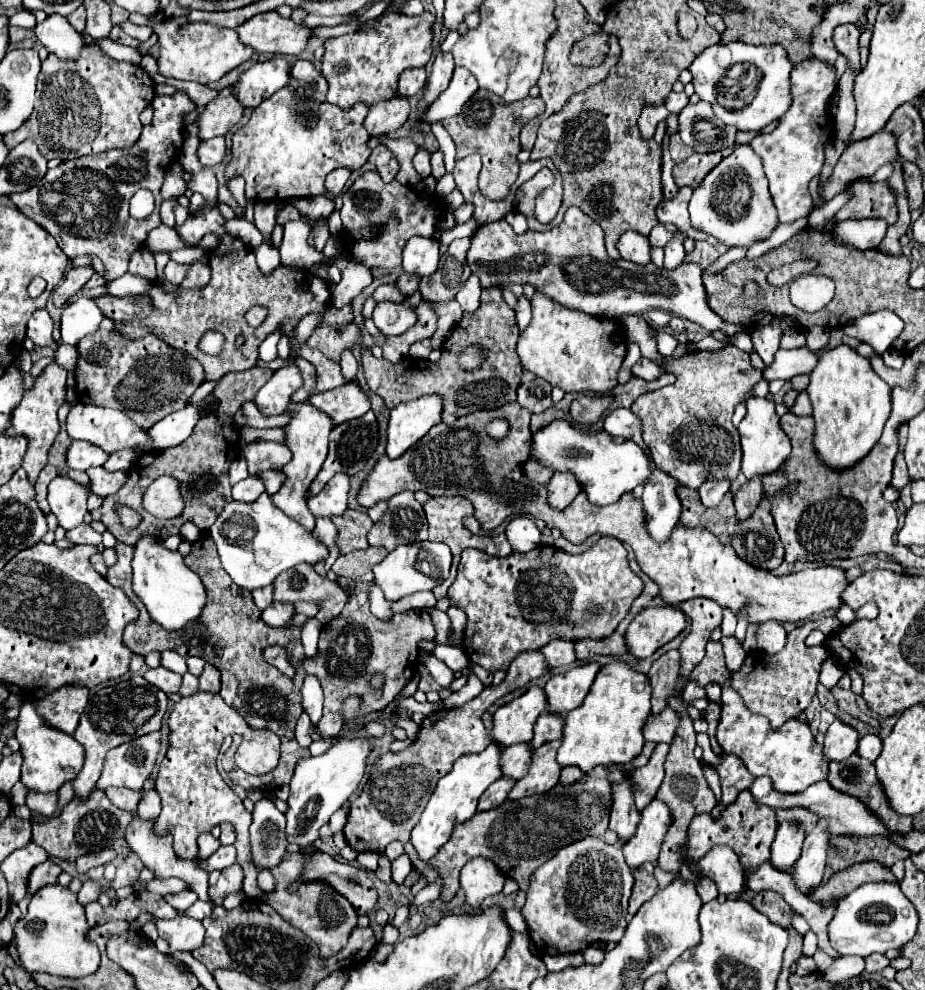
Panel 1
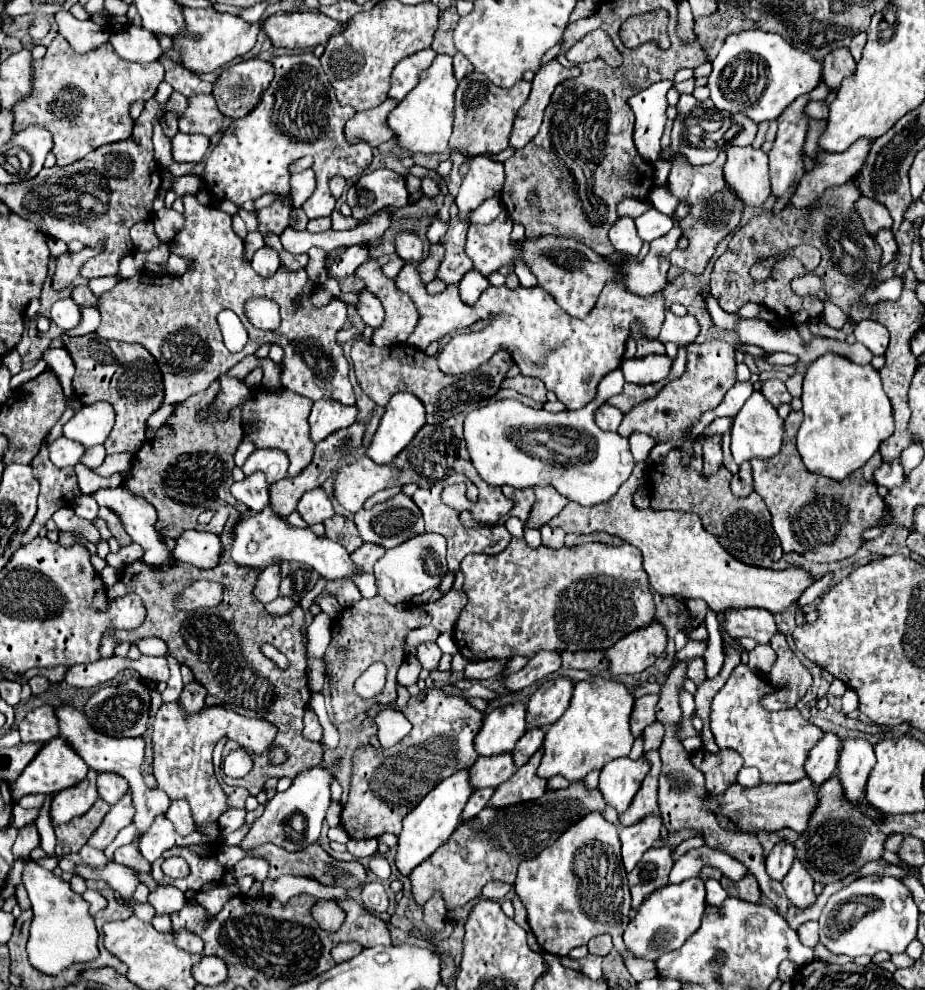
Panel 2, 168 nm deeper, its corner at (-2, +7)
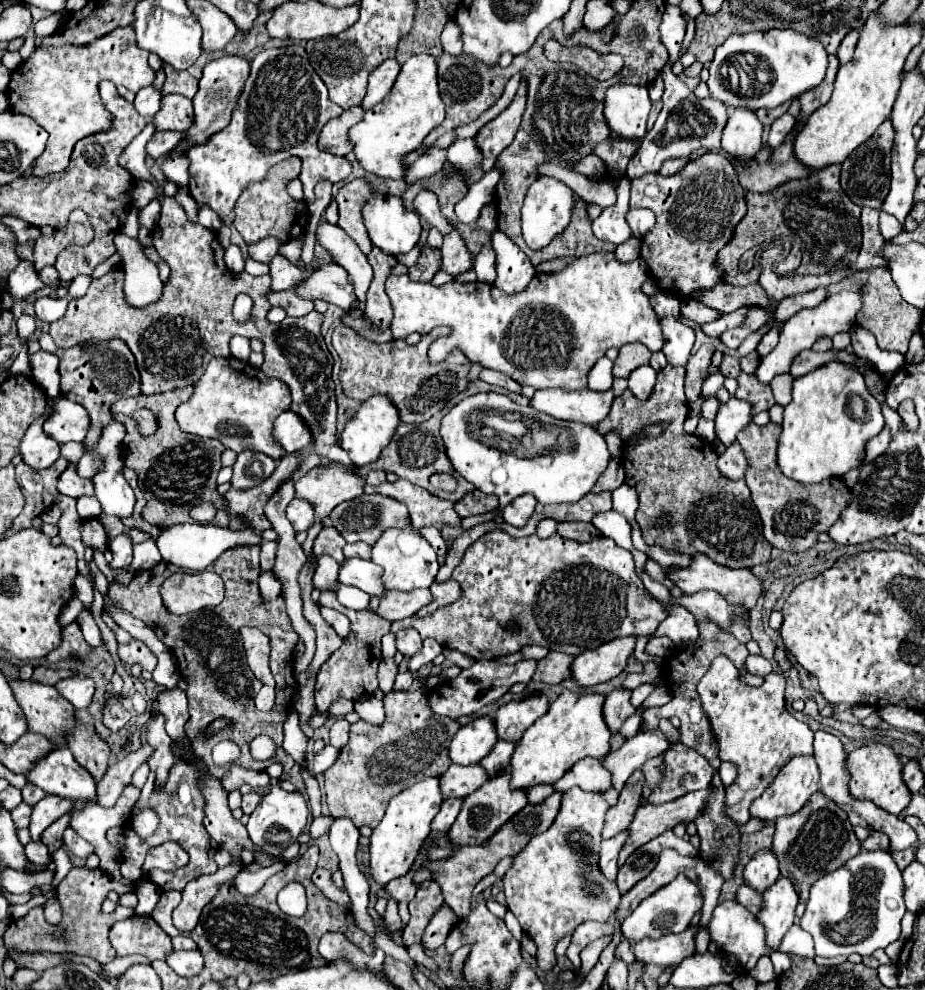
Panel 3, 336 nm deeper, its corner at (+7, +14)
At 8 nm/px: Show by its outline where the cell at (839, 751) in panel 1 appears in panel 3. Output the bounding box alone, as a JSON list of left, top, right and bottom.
[750,755,818,821]

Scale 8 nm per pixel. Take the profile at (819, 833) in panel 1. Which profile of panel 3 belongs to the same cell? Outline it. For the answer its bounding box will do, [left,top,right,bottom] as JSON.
[758,877,798,945]

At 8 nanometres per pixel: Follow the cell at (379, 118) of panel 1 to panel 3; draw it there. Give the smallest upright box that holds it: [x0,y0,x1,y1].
[320,105,364,155]

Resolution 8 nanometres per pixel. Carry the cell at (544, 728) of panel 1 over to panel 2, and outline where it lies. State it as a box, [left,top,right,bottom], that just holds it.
[511,728,545,768]

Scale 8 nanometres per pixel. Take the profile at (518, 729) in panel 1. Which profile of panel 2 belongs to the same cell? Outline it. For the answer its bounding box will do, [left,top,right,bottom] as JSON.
[475,704,525,756]

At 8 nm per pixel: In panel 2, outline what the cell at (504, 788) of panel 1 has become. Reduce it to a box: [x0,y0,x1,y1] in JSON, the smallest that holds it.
[461,788,495,820]

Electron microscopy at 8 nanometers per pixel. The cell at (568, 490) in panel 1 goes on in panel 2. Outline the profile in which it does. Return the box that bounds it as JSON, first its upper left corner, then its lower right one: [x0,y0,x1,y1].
[527,486,569,528]

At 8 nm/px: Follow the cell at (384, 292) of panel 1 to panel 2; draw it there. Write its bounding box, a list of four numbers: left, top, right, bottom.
[395,264,665,410]

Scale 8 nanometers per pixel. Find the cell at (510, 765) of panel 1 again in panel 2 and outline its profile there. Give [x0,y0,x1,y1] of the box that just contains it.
[469,754,515,790]

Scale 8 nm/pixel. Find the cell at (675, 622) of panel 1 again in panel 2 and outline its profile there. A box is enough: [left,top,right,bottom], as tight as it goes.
[605,620,667,676]

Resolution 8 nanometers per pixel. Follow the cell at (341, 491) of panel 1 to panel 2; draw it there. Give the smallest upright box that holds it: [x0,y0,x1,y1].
[297,488,335,526]

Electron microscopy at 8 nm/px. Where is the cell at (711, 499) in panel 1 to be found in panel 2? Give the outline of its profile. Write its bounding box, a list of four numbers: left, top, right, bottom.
[703,434,723,474]

